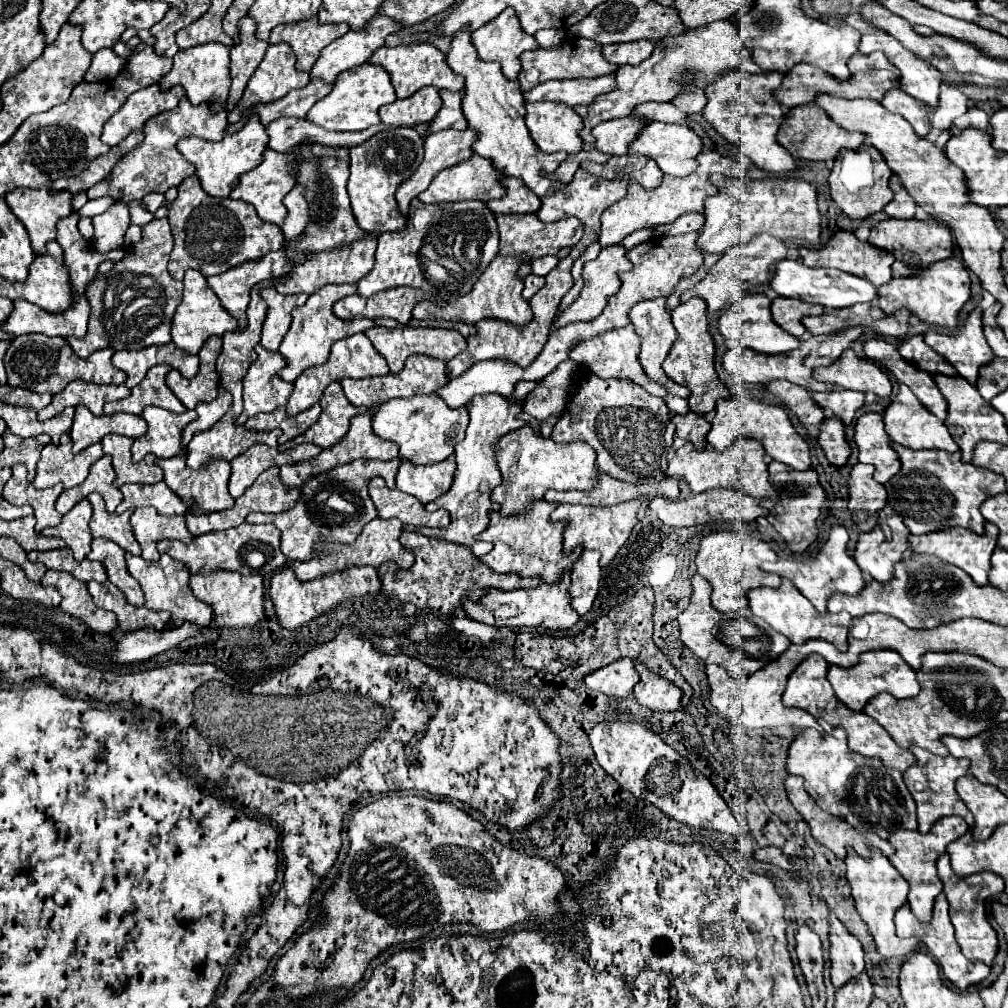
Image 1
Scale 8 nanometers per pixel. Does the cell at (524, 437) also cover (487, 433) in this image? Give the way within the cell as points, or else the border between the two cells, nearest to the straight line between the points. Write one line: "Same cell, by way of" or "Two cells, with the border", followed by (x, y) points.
Two cells, with the border (494, 489), (502, 482), (502, 474), (498, 469), (496, 459), (498, 452), (496, 447), (497, 440), (502, 435), (518, 430), (527, 424)

